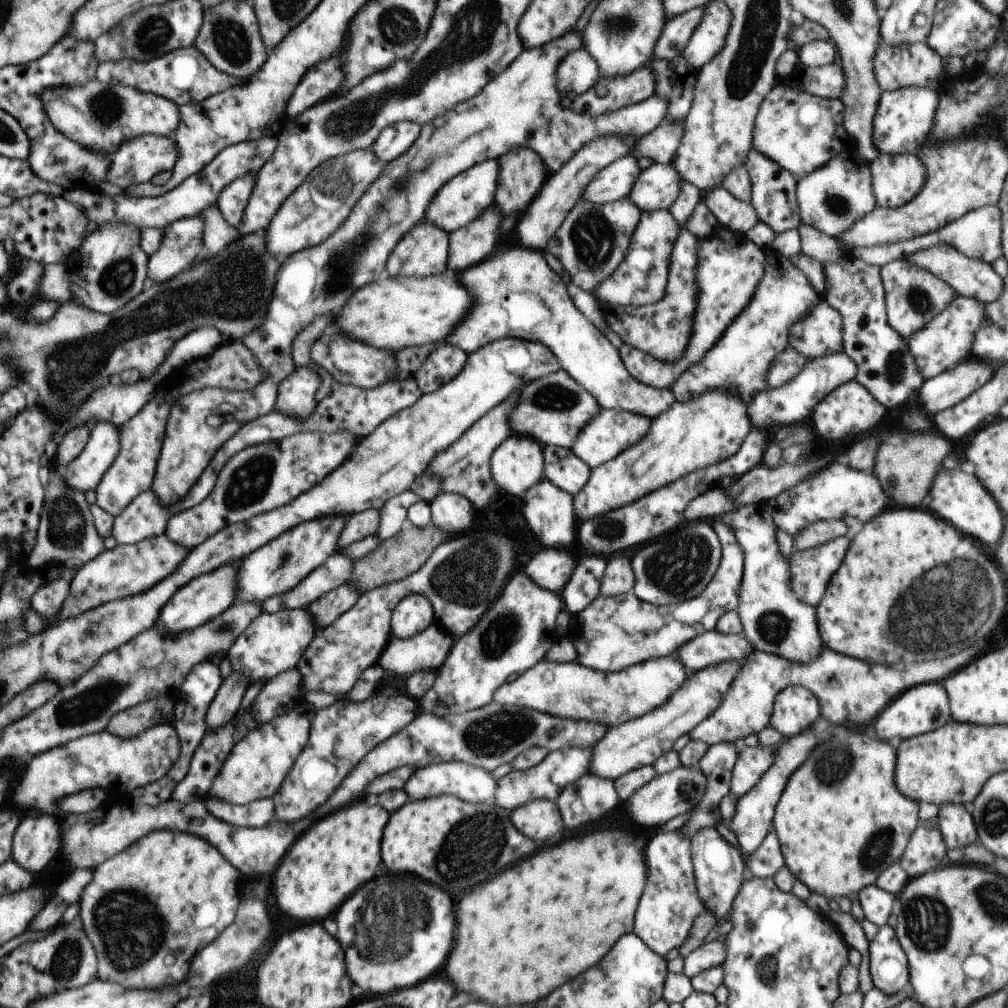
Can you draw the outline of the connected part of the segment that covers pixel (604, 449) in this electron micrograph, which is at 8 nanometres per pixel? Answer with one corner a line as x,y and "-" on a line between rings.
602,408
602,410
580,430
580,434
578,434
576,440
574,440
572,452
574,452
578,458
581,458
582,462
586,462
591,469
596,468
616,458
631,446
636,446
636,444
648,434
650,424
652,424
651,418
619,409
612,410

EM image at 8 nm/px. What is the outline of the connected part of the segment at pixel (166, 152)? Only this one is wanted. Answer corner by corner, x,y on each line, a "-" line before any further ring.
144,134
140,138
133,138
123,143
114,153
111,159
108,181
121,189
128,189
129,186
150,183
156,174
168,170
174,170
178,162
179,148
176,140
171,137
161,137

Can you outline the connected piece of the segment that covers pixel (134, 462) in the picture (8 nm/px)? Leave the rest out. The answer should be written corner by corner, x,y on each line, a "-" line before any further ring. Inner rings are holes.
223,341
209,358
200,358
191,365
177,367
170,372
156,386
154,398
134,418
130,418
119,428
121,452
95,490
96,504
108,514
120,517
137,497
152,488
153,481
156,480
157,465
160,462
161,450
164,448
168,430
169,414
173,405
177,404
178,398
206,387
234,392
254,390
266,378
266,372
256,362
258,360
254,360
254,354
246,344
242,344
242,341

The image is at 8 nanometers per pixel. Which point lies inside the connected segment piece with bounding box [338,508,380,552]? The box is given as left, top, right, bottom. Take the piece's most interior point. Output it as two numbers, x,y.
360,526

